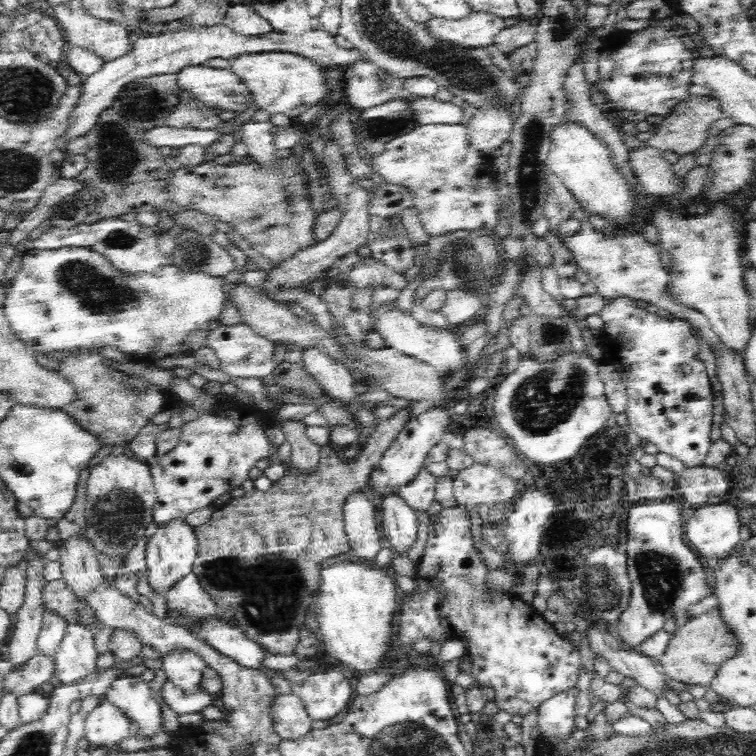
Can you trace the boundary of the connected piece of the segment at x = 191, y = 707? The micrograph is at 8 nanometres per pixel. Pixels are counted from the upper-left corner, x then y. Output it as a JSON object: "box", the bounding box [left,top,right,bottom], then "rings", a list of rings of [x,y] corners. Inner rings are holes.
{"box":[161,681,221,715],"rings":[[[166,681],[161,689],[161,698],[169,708],[180,715],[196,714],[196,712],[202,712],[204,709],[216,707],[214,702],[216,702],[216,698],[221,698],[221,695],[212,697],[203,691],[186,693],[172,682]]]}

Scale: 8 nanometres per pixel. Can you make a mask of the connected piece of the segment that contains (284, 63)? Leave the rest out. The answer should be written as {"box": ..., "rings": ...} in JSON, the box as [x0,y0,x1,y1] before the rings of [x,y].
{"box":[230,52,327,119],"rings":[[[288,52],[245,53],[230,60],[230,72],[249,89],[258,109],[294,119],[327,97],[325,70]]]}

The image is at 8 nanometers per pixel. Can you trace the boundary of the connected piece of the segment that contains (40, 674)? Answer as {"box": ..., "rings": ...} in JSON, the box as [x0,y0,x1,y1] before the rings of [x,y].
{"box":[3,653,55,698],"rings":[[[38,653],[28,662],[4,676],[3,693],[18,698],[32,694],[42,683],[50,681],[54,673],[55,657],[46,657]]]}

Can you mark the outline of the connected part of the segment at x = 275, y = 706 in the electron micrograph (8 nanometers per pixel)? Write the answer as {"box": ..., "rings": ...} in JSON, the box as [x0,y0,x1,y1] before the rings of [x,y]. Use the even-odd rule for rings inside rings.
{"box":[270,694,313,738],"rings":[[[280,694],[270,704],[272,727],[281,738],[302,736],[312,729],[313,721],[302,699],[294,694]]]}

